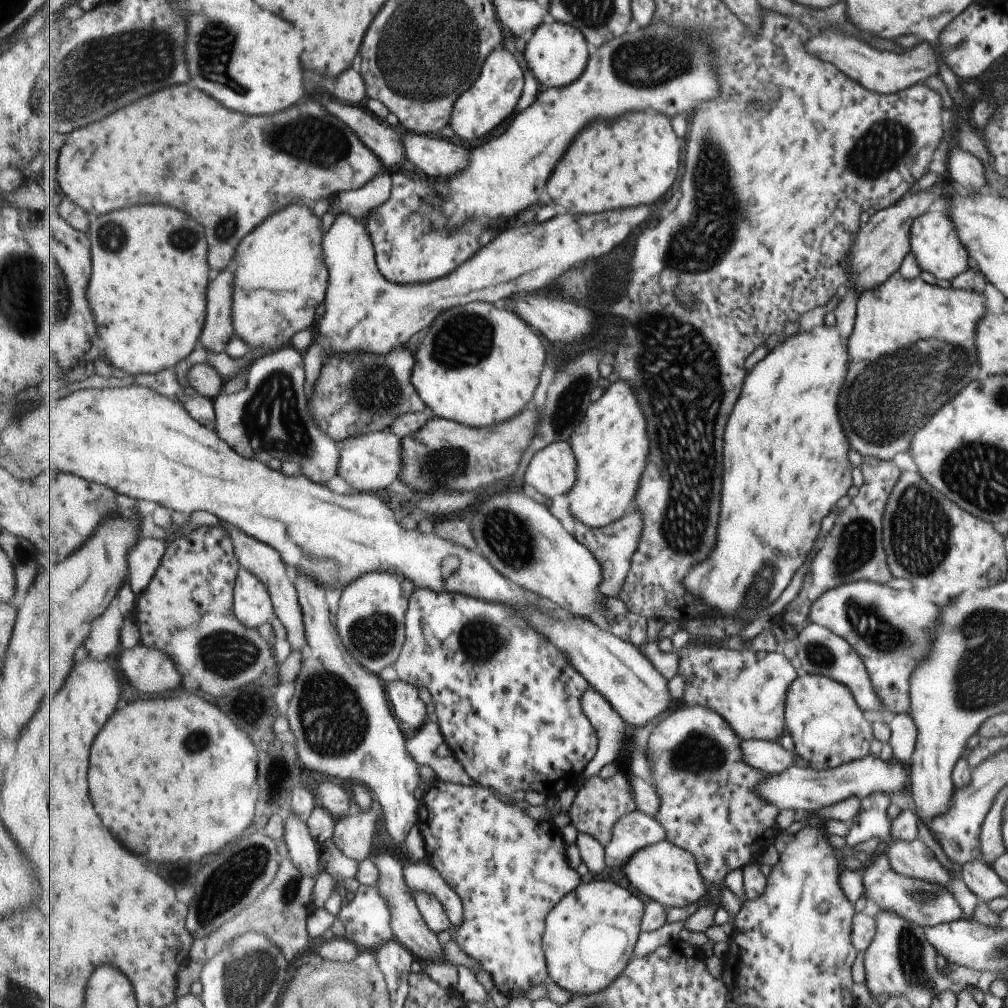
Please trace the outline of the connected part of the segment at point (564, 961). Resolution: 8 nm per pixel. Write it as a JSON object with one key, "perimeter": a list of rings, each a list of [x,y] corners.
{"perimeter":[[[607,880],[581,883],[574,892],[567,894],[567,900],[557,903],[546,922],[544,949],[550,979],[561,989],[572,995],[590,995],[610,987],[630,966],[635,946],[641,936],[641,922],[645,916],[645,904],[639,896],[623,886]]]}

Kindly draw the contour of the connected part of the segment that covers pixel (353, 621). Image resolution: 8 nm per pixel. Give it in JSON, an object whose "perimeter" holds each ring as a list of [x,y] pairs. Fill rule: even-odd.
{"perimeter":[[[369,572],[350,582],[343,588],[340,607],[336,614],[336,627],[346,644],[347,650],[365,668],[380,675],[386,668],[395,666],[406,643],[406,614],[410,610],[410,597],[401,592],[399,578],[391,572]]]}

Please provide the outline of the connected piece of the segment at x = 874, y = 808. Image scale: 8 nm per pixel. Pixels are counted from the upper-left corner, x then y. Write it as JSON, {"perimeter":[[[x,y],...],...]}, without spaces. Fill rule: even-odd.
{"perimeter":[[[873,793],[860,800],[857,814],[849,822],[849,830],[843,837],[844,846],[848,849],[855,844],[876,836],[885,842],[889,838],[890,818],[886,815],[886,808],[892,798],[885,793]]]}

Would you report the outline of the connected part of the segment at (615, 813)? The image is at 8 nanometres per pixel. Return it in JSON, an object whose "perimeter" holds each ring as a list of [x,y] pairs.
{"perimeter":[[[621,769],[613,778],[607,780],[599,775],[587,778],[587,782],[579,786],[568,814],[571,824],[577,830],[591,835],[604,847],[610,843],[618,820],[635,809],[638,809],[638,806],[634,793],[624,769]]]}

